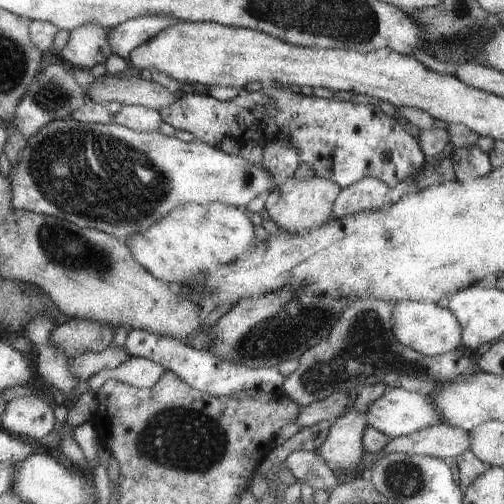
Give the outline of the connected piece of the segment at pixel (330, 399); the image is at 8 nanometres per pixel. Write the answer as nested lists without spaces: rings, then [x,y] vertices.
[[[349,391],[329,395],[320,402],[312,402],[308,406],[301,408],[300,414],[297,414],[296,424],[302,428],[318,424],[324,420],[337,419],[348,406]]]

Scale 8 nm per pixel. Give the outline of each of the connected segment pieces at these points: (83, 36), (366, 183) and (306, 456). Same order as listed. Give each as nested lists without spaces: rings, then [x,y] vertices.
[[[84,24],[80,28],[70,31],[68,44],[62,48],[60,54],[71,67],[91,69],[97,64],[105,64],[112,54],[108,34],[111,28],[104,28],[100,24]]]
[[[365,177],[349,187],[342,188],[333,206],[333,219],[354,215],[360,210],[385,208],[388,186],[374,177]]]
[[[294,450],[284,460],[286,469],[299,481],[310,484],[316,490],[331,493],[339,484],[330,466],[320,458],[316,451]]]

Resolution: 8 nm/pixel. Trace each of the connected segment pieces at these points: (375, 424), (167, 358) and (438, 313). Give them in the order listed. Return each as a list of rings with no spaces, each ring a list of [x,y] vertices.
[[[402,387],[388,388],[378,400],[374,400],[368,406],[366,418],[368,418],[368,426],[372,426],[378,432],[383,432],[392,438],[412,434],[412,432],[432,426],[432,424],[442,423],[442,414],[438,412],[432,396],[419,392],[408,392]]]
[[[130,329],[124,343],[123,347],[128,352],[128,356],[146,358],[156,364],[162,364],[166,370],[181,376],[182,380],[185,380],[186,384],[190,384],[192,388],[196,388],[200,392],[208,392],[212,396],[230,396],[231,392],[237,390],[272,392],[276,388],[282,388],[285,380],[285,376],[282,376],[276,367],[259,366],[253,369],[248,366],[240,366],[240,364],[234,364],[228,360],[220,360],[206,347],[197,350],[174,337],[154,334],[148,330]]]
[[[406,299],[404,302],[394,304],[390,320],[392,320],[392,330],[396,340],[410,350],[424,353],[426,356],[440,356],[461,349],[462,325],[448,307],[442,308],[436,303],[414,302]]]

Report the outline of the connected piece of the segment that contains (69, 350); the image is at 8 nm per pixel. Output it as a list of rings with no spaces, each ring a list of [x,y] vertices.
[[[71,318],[52,330],[50,340],[70,361],[85,352],[100,352],[110,345],[115,332],[110,326],[94,320]]]

